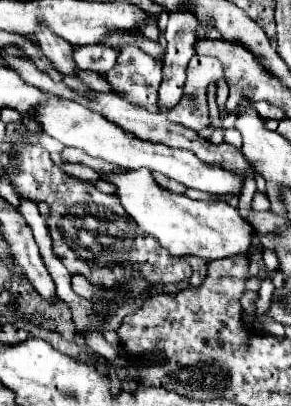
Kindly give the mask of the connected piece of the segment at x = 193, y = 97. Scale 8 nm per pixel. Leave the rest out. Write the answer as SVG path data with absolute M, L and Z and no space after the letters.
M194 54L188 64L188 80L184 84L184 96L166 114L170 122L186 126L196 132L206 128L210 118L206 104L206 88L212 80L220 78L224 78L224 70L217 58Z

